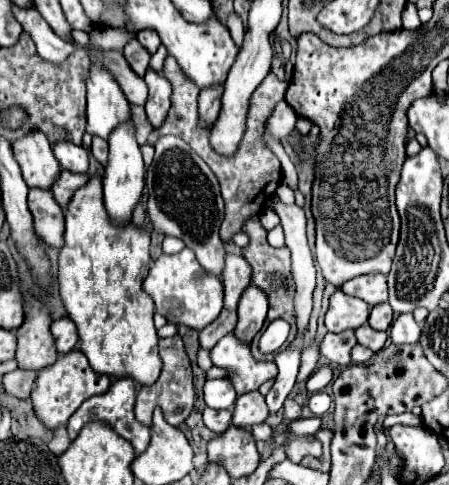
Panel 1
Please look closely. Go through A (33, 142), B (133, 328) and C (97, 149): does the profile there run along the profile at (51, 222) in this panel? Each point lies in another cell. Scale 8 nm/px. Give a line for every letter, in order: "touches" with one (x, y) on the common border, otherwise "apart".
A: touches (40, 188)
B: touches (64, 229)
C: apart

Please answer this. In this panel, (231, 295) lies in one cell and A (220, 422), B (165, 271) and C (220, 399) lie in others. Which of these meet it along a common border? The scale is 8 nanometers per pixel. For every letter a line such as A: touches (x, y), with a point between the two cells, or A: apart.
A: apart
B: touches (223, 292)
C: apart

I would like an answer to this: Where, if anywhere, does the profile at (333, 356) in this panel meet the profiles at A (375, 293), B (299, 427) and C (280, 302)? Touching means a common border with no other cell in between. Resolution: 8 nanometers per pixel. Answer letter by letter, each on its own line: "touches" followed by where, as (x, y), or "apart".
A: apart
B: apart
C: apart

